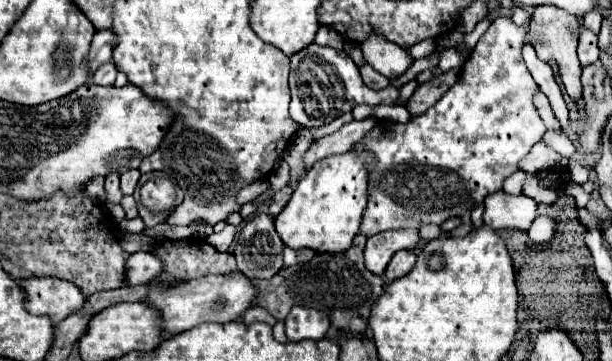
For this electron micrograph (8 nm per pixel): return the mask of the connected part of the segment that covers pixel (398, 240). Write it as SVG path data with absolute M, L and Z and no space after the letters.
M395 229L395 231L381 231L367 239L365 247L365 265L373 273L383 275L391 257L401 249L415 249L421 241L417 229Z

